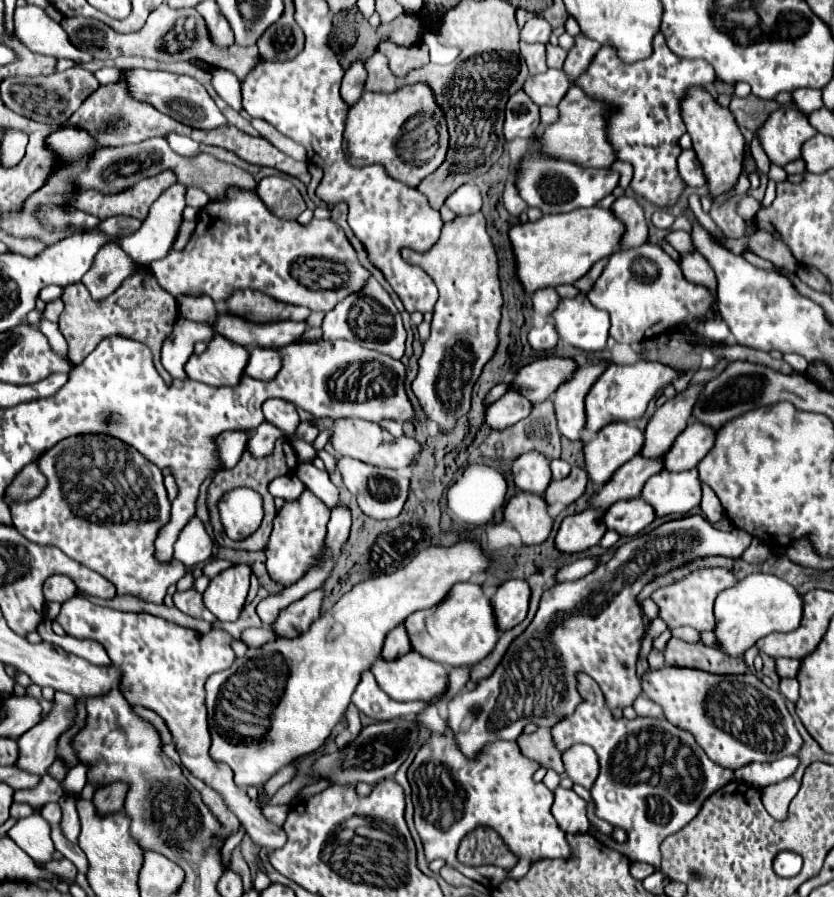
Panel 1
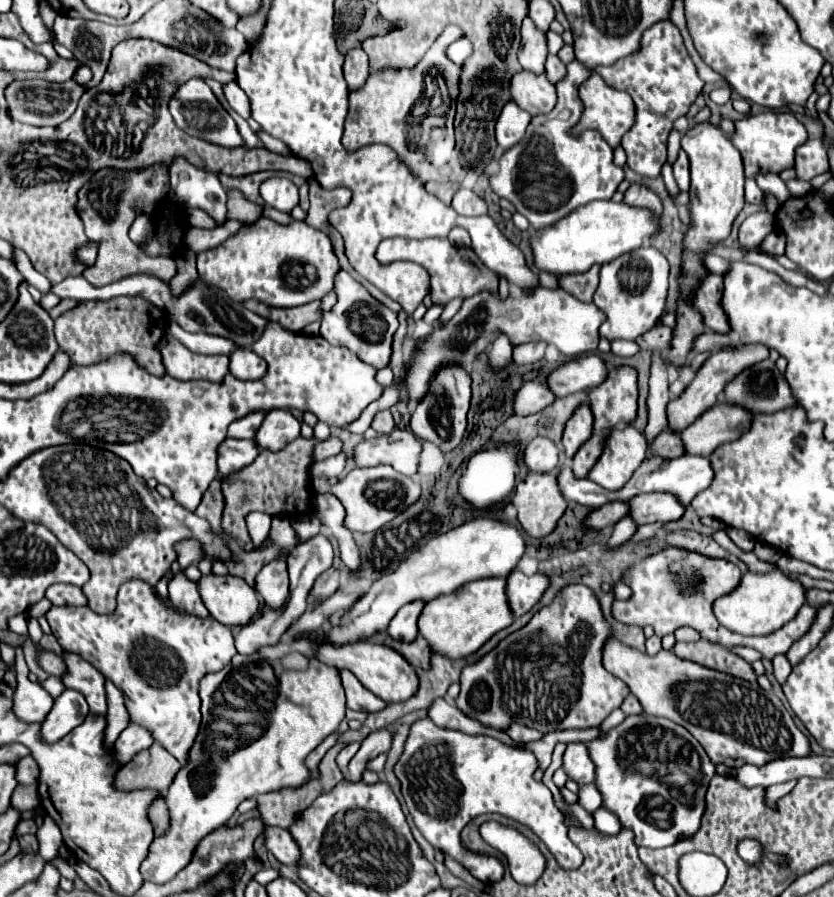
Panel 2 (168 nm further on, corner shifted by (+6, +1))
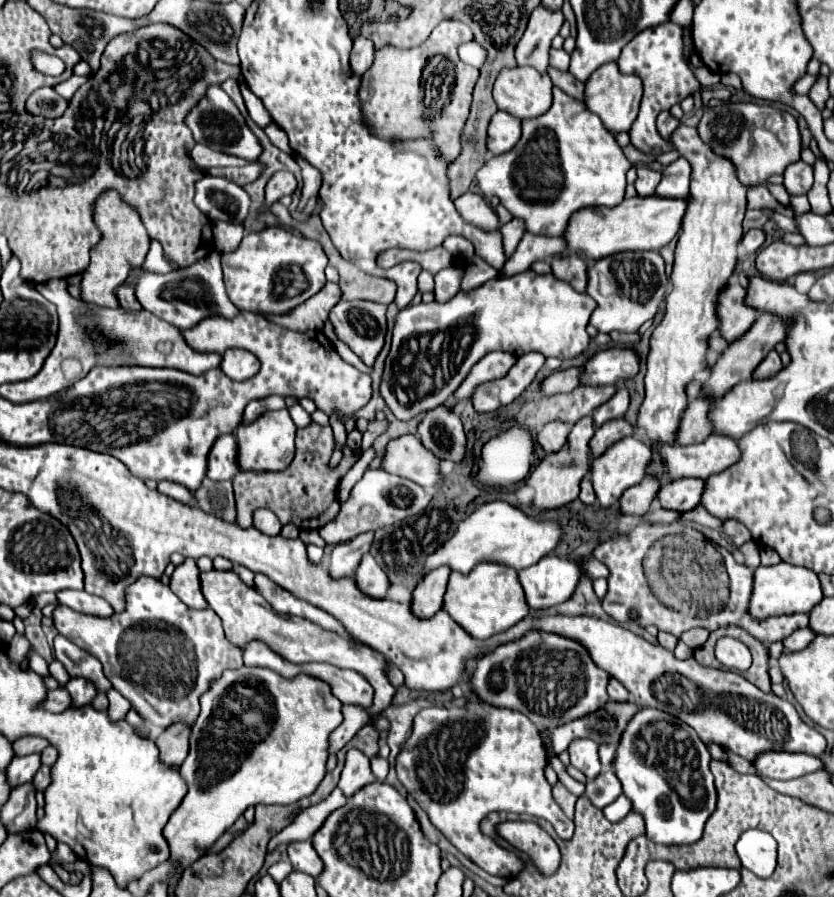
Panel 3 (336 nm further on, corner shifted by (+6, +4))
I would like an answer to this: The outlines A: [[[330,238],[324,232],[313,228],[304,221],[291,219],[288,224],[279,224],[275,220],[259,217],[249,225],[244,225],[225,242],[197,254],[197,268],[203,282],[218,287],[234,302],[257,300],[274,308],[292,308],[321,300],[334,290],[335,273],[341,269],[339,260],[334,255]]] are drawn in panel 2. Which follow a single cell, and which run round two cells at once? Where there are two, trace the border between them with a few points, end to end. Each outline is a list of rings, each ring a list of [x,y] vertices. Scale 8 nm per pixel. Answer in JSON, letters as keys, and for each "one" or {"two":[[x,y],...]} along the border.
{"A":"one"}

